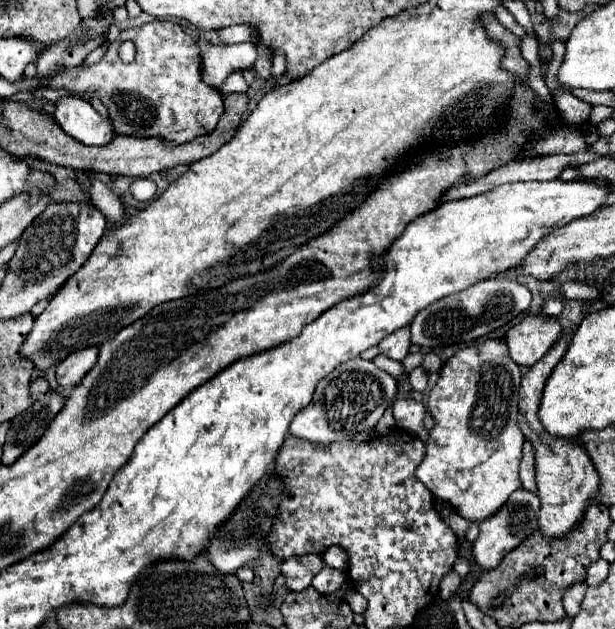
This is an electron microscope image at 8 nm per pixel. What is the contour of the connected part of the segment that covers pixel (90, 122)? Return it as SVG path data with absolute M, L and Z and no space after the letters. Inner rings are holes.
M63 96L55 102L55 120L67 134L87 146L107 144L115 136L111 120L101 118L87 100L77 96Z

